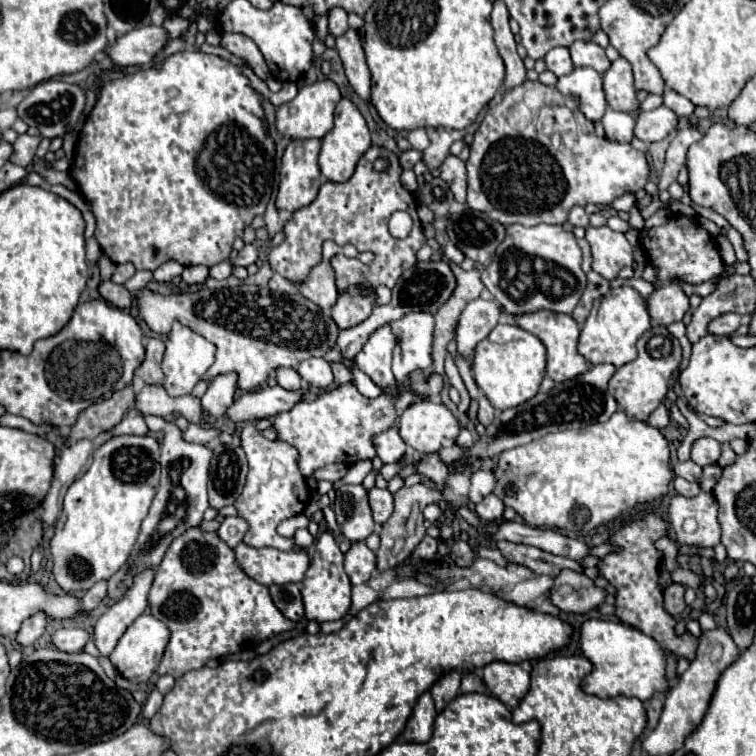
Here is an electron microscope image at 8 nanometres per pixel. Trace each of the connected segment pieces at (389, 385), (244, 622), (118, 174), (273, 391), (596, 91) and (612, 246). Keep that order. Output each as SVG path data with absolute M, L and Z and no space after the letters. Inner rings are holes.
M382 326L378 328L378 332L374 332L368 342L364 344L364 348L356 354L356 362L358 368L370 376L370 380L384 388L384 390L398 390L398 382L392 374L392 350L396 346L396 336L392 334L390 326Z
M200 528L186 530L170 544L156 570L156 578L150 588L148 602L152 608L152 616L162 620L170 628L170 642L156 670L160 676L170 674L174 678L180 678L190 670L202 668L210 658L220 658L226 654L254 648L256 644L280 632L292 630L296 626L292 620L286 620L282 612L278 612L278 608L270 600L268 588L250 580L242 572L242 568L236 564L234 550L228 548L226 542L222 542L216 532L202 532Z
M184 50L168 56L162 64L162 68L148 68L140 70L136 74L128 74L124 78L110 80L102 86L100 100L96 102L90 120L86 122L84 130L78 136L76 152L74 152L74 180L78 182L80 194L88 202L90 210L96 216L96 240L102 248L102 252L114 262L124 264L132 262L136 270L156 270L160 264L168 260L176 260L182 266L216 266L222 260L228 260L232 252L232 244L236 238L242 238L244 228L252 222L254 216L264 214L266 204L272 196L274 188L274 156L276 146L274 140L266 134L264 122L260 118L264 114L262 108L262 96L250 86L250 80L242 74L242 70L228 60L216 56L216 54L204 54L196 50Z
M264 386L252 392L240 394L232 406L226 410L226 416L232 422L254 422L262 418L274 418L276 414L282 414L290 410L308 390L302 388L298 392L286 392L280 386Z
M574 68L568 76L558 78L556 88L566 96L578 96L580 110L588 120L602 120L608 108L606 94L602 88L602 74L594 72L592 68Z
M590 226L586 230L586 240L592 246L592 270L606 280L614 280L622 268L634 264L632 246L622 232L614 232L608 226Z

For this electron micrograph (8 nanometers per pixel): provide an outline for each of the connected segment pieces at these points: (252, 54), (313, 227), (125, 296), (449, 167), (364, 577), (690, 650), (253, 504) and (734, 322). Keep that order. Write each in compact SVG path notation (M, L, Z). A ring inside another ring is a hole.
M222 32L222 46L228 48L232 54L244 58L252 66L252 70L258 78L262 78L262 80L268 78L266 62L262 60L262 54L258 52L258 46L248 36L236 34L236 32L234 34L232 32Z
M372 146L358 162L356 172L346 182L330 182L326 180L320 186L316 200L300 210L284 224L284 242L270 248L268 262L274 272L284 276L294 284L304 284L310 270L322 262L322 242L334 240L338 246L352 244L358 252L372 252L374 260L370 264L360 262L358 258L346 258L342 254L330 260L330 266L336 272L336 288L338 292L346 292L348 286L358 286L362 294L370 294L376 286L384 284L394 288L400 274L416 262L416 252L426 244L426 236L422 234L422 224L416 214L416 198L400 184L400 162L398 156L382 146ZM388 158L390 170L376 172L374 160ZM396 210L404 210L412 216L414 226L408 238L398 240L388 232L388 220Z
M102 282L100 284L100 294L104 300L114 304L116 308L130 308L134 304L134 294L128 292L124 286L114 284L114 282Z
M448 156L440 168L440 178L448 182L456 196L456 202L466 204L466 164L458 156Z
M354 542L346 554L344 568L350 576L352 586L364 584L372 578L372 572L376 568L376 554L364 542Z
M646 514L640 522L626 524L622 530L618 530L612 536L612 544L620 546L622 552L620 554L608 554L606 558L602 558L600 564L598 564L598 570L618 590L616 616L624 624L634 626L634 628L642 630L644 634L652 636L666 652L674 652L680 658L694 660L698 638L694 638L692 634L676 636L676 632L674 632L676 620L664 610L664 602L662 602L662 588L658 584L662 556L654 548L654 542L658 538L666 536L666 534L668 534L666 532L666 524L656 514Z
M246 424L240 432L240 444L248 458L248 476L244 492L236 498L234 508L238 510L238 516L248 522L248 532L244 536L244 544L262 548L272 546L284 552L294 550L294 538L284 538L276 532L276 526L292 518L296 514L302 514L304 508L310 502L310 488L306 484L306 478L302 476L298 468L298 450L284 440L268 440L260 434L260 430L254 424Z
M732 312L730 314L722 314L722 316L718 316L718 318L714 318L710 322L708 332L716 334L716 336L732 336L738 330L740 320L742 320L740 314L732 314Z

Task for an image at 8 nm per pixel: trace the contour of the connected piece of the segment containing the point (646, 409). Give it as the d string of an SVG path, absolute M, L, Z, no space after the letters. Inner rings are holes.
M648 330L640 340L636 343L638 355L636 360L620 366L616 370L616 374L610 380L610 392L614 394L614 398L618 400L618 406L632 418L632 420L646 420L646 416L650 416L650 412L654 412L654 408L658 408L658 404L662 404L666 392L668 392L668 382L672 372L680 366L680 356L662 356L662 358L652 358L650 350L648 350L648 342L650 338L654 338L656 332Z

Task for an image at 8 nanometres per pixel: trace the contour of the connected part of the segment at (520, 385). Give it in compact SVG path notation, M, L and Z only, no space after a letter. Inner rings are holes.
M498 324L482 342L478 342L472 374L496 410L516 408L538 394L540 382L546 376L546 348L540 338L520 326Z

